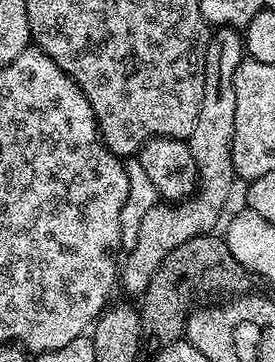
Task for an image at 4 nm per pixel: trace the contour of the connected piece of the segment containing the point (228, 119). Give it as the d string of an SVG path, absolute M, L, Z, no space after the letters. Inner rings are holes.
M216 27L210 32L205 49L205 89L201 93L201 113L197 113L197 125L193 125L193 133L190 137L191 152L193 161L197 165L199 174L199 186L194 195L174 205L160 201L156 203L149 213L145 213L141 221L141 229L137 235L137 245L131 247L127 252L127 260L121 263L121 287L124 287L129 294L135 297L142 296L144 289L149 285L157 265L177 249L177 245L185 245L198 235L206 235L216 230L219 223L219 214L231 195L231 186L237 183L237 176L233 169L231 160L231 146L233 145L233 117L237 117L237 89L233 89L233 81L237 77L237 69L242 65L245 58L243 36L233 27Z

